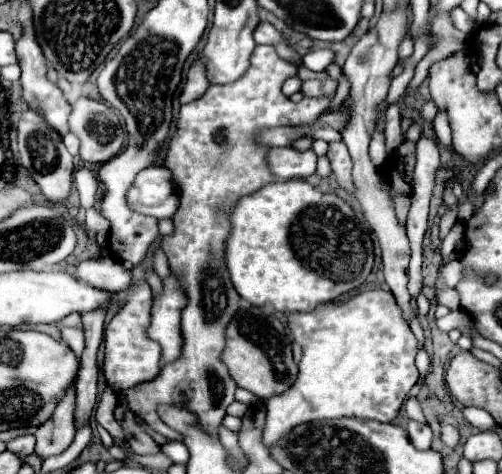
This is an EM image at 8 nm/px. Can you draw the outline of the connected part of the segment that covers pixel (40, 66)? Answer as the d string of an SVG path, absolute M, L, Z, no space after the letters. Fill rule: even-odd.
M24 20L24 22L22 22L22 36L20 36L20 40L16 42L16 54L18 54L18 64L20 64L20 68L22 68L22 80L20 80L20 82L22 82L22 88L24 88L22 100L24 100L28 106L32 106L34 110L38 110L38 112L50 122L50 126L52 126L56 132L60 132L60 134L64 136L64 134L68 132L68 118L70 118L72 106L70 106L68 100L64 98L62 90L46 78L48 66L46 66L46 58L44 58L44 54L42 54L42 48L40 48L40 44L38 44L38 40L36 40L36 32L34 32L32 20Z

